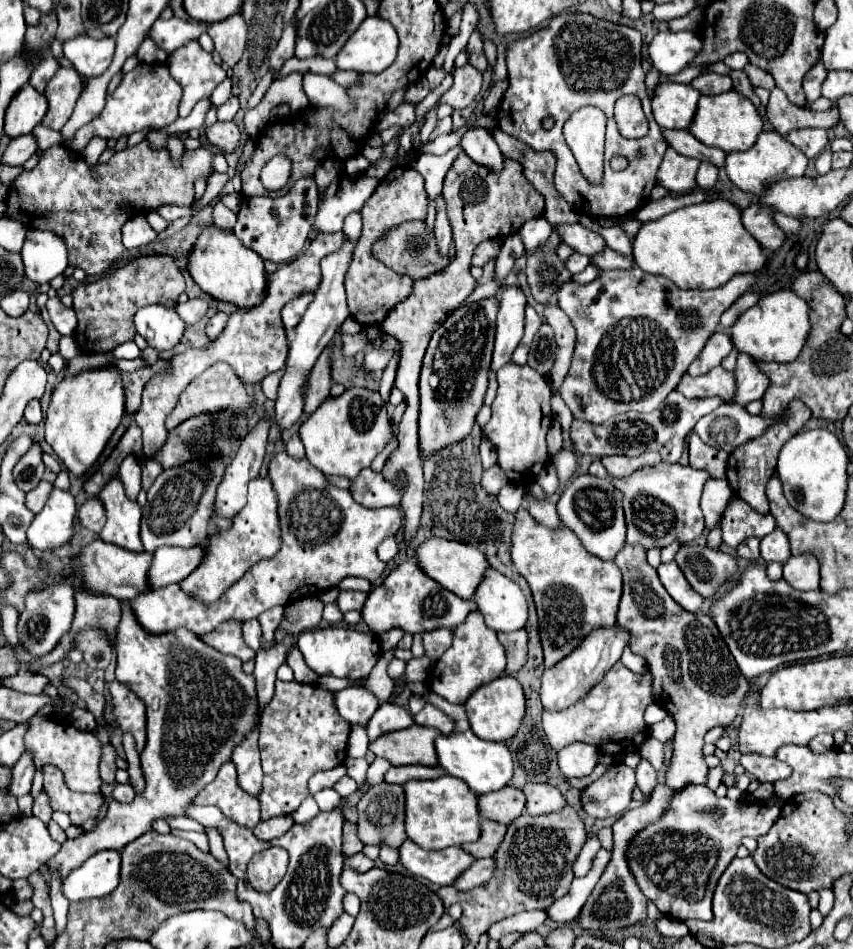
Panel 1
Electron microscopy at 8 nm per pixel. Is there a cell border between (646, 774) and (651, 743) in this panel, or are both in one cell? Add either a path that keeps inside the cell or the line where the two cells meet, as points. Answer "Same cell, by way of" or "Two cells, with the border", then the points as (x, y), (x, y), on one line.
Two cells, with the border (642, 757), (646, 758), (651, 763), (651, 766), (653, 766), (653, 768), (655, 768), (656, 771), (658, 771)

